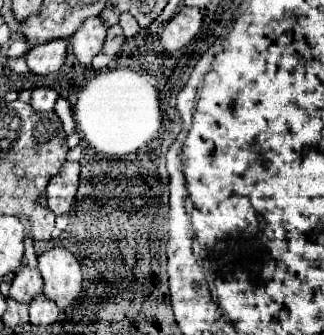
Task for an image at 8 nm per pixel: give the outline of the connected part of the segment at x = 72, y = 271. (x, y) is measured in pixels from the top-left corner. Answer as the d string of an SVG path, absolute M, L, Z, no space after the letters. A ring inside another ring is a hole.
M55 246L43 252L37 262L45 280L43 292L53 298L61 310L75 302L83 284L79 260L67 248Z

